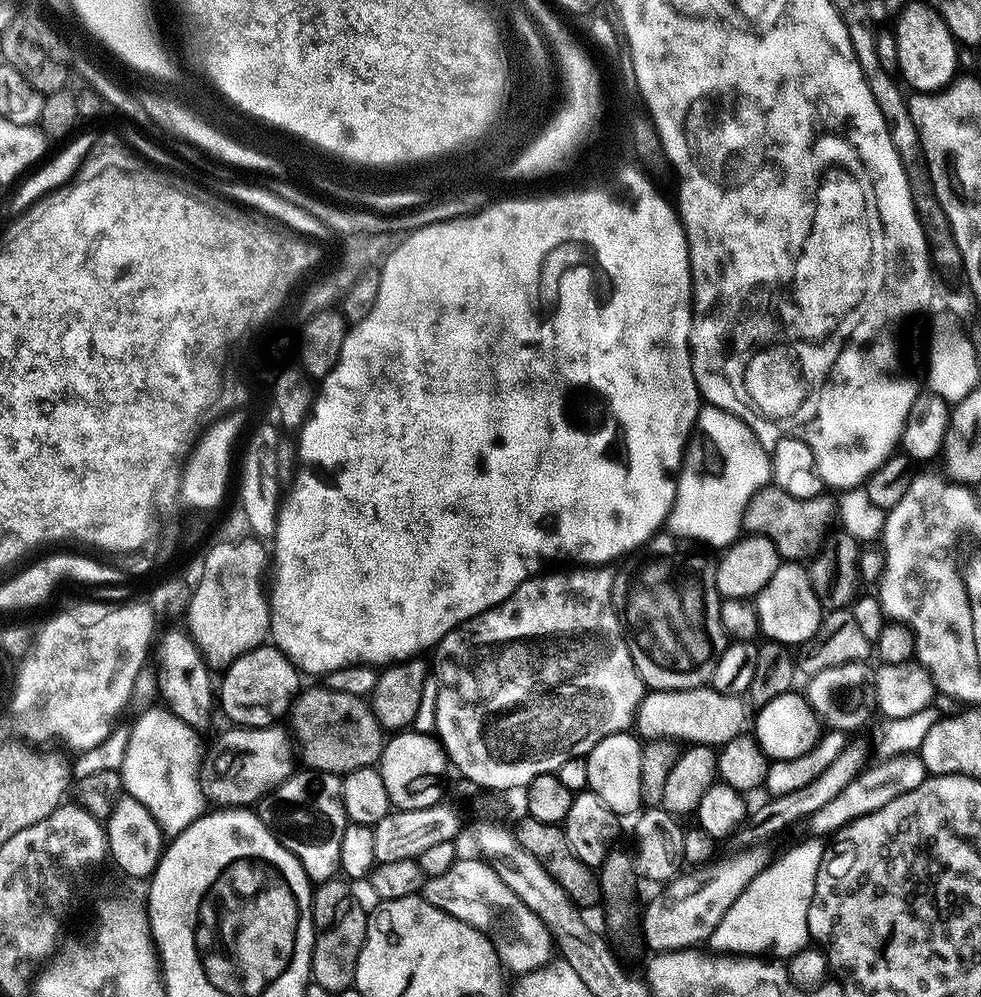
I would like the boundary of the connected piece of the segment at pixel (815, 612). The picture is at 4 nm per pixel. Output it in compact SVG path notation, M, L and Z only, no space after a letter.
M781 562L778 570L770 577L770 582L754 597L759 631L768 635L769 641L789 646L805 644L814 638L822 619L821 595L810 586L807 567L800 562Z

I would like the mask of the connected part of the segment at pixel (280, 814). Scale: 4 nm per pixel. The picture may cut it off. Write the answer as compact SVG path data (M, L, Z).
M296 770L258 802L260 821L298 858L312 882L331 880L340 872L342 834L350 823L342 802L340 781L335 772Z

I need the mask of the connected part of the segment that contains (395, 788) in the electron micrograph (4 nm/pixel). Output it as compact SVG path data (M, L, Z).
M400 730L387 737L384 749L378 761L378 767L382 774L382 782L386 782L386 794L390 794L390 802L393 809L402 811L422 810L424 807L432 807L441 803L444 792L444 771L449 771L450 761L444 754L444 747L435 735L423 736L416 730Z

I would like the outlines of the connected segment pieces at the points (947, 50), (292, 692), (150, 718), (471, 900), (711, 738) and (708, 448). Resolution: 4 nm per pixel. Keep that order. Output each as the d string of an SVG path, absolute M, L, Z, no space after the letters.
M910 2L902 9L895 20L897 22L896 28L894 27L894 35L898 42L899 75L904 76L905 81L903 80L903 83L905 85L908 83L912 90L916 92L938 92L952 84L958 76L958 73L956 73L956 48L958 49L958 42L952 36L952 32L946 26L944 19L932 9L931 3L915 4L915 2Z
M261 646L250 649L222 672L218 680L218 708L229 716L233 725L242 728L270 728L277 723L280 715L287 713L293 700L301 691L301 673L291 664L275 646Z
M163 706L146 709L130 724L126 754L118 769L120 781L127 795L137 799L153 815L164 834L175 834L186 830L186 826L190 826L206 811L202 776L200 780L200 740L196 736L199 736L197 729L182 722L182 718L178 718L169 708Z
M458 858L446 873L429 877L422 889L424 900L430 902L431 905L438 906L444 913L448 913L452 917L458 918L459 921L466 922L483 932L489 931L488 928L494 925L501 916L506 928L500 931L497 936L494 936L496 956L501 967L504 967L507 971L509 969L513 975L524 975L549 964L554 958L556 949L553 936L546 928L545 923L502 882L502 878L494 873L487 861L474 858Z
M679 688L669 692L652 690L645 695L636 708L634 732L645 741L688 740L689 745L707 744L719 746L730 742L735 736L745 735L750 724L750 712L739 696L719 692L717 688Z
M711 406L701 407L695 427L678 469L676 501L672 503L672 512L667 518L666 528L671 535L681 537L685 541L695 542L697 545L709 544L712 548L723 550L741 535L744 511L750 498L758 490L769 487L772 480L772 458L769 449L764 449L765 441L755 436L746 422L726 410Z

